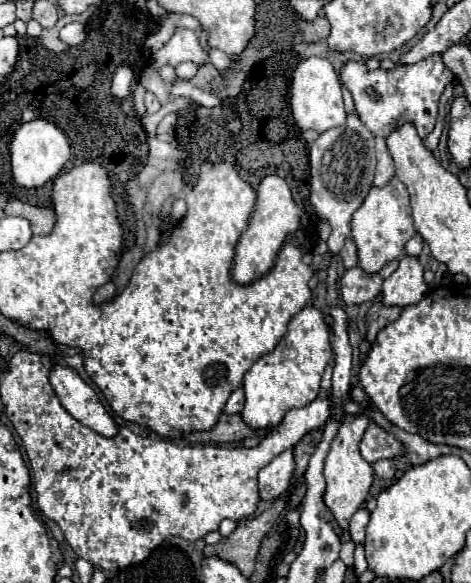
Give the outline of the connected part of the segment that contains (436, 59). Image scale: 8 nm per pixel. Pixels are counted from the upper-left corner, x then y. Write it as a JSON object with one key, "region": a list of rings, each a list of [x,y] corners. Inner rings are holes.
{"region":[[[431,54],[415,64],[395,64],[391,70],[383,70],[383,68],[367,70],[361,66],[365,66],[365,62],[355,62],[355,60],[345,62],[339,70],[339,78],[347,86],[347,90],[353,94],[353,102],[355,102],[361,122],[375,136],[377,170],[375,170],[373,184],[383,186],[395,174],[391,154],[387,152],[387,146],[383,144],[383,140],[387,138],[387,132],[391,132],[391,128],[397,128],[399,124],[403,124],[403,120],[411,120],[415,124],[419,136],[425,138],[435,126],[439,98],[441,98],[445,86],[455,80],[455,76],[443,64],[441,54]],[[347,66],[351,66],[351,68],[347,70]]]}

